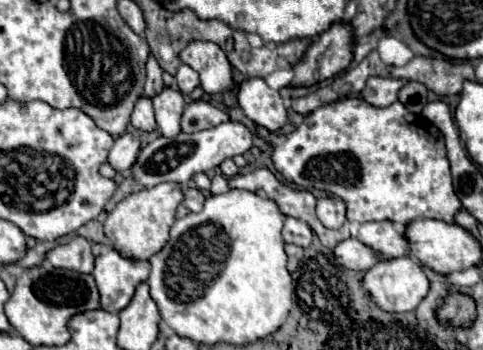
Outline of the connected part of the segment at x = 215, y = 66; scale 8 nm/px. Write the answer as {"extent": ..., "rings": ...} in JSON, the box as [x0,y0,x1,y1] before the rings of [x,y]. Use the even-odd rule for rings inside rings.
{"extent":[180,41,234,93],"rings":[[[192,41],[180,51],[180,59],[200,75],[200,85],[206,93],[220,93],[234,85],[232,65],[216,43]]]}

